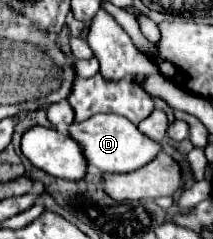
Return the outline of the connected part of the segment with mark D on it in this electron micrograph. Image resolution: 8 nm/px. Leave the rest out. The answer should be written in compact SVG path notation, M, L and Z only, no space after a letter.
M95 115L87 121L73 123L67 129L69 137L81 147L81 153L89 167L99 169L101 173L129 173L145 163L149 163L159 151L161 145L143 137L139 129L121 115Z

